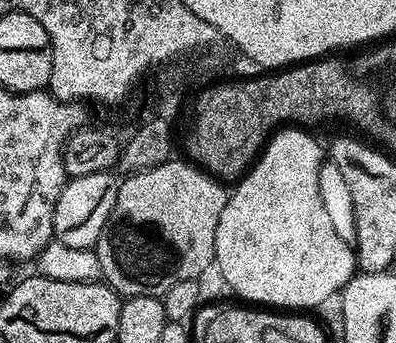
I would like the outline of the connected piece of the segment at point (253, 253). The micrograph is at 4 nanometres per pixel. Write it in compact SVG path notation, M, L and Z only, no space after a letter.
M281 128L269 137L262 153L257 157L254 165L235 183L236 191L233 189L228 195L228 203L222 208L222 216L218 216L218 232L214 240L216 257L214 259L215 269L220 269L224 282L236 294L241 294L243 301L248 304L263 304L268 308L304 308L300 306L316 306L324 302L328 297L339 295L344 285L357 273L356 252L344 238L336 231L324 202L320 199L320 161L325 161L326 154L320 151L320 146L308 134L304 128Z

